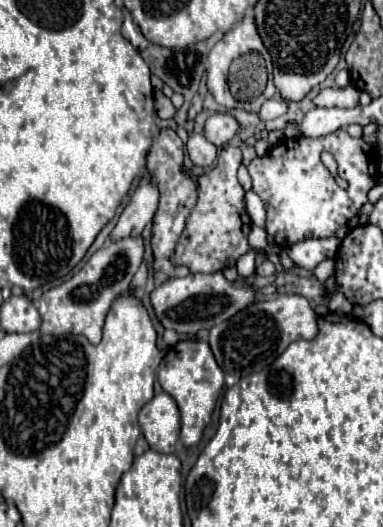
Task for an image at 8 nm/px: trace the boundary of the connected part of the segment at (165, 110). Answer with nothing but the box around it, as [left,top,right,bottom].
[155,93,175,119]

